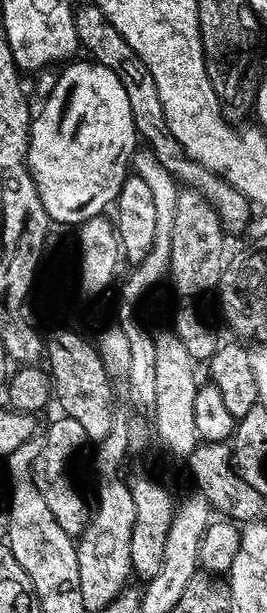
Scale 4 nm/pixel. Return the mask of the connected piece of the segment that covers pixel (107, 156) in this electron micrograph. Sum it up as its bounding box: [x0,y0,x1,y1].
[29,58,140,226]

